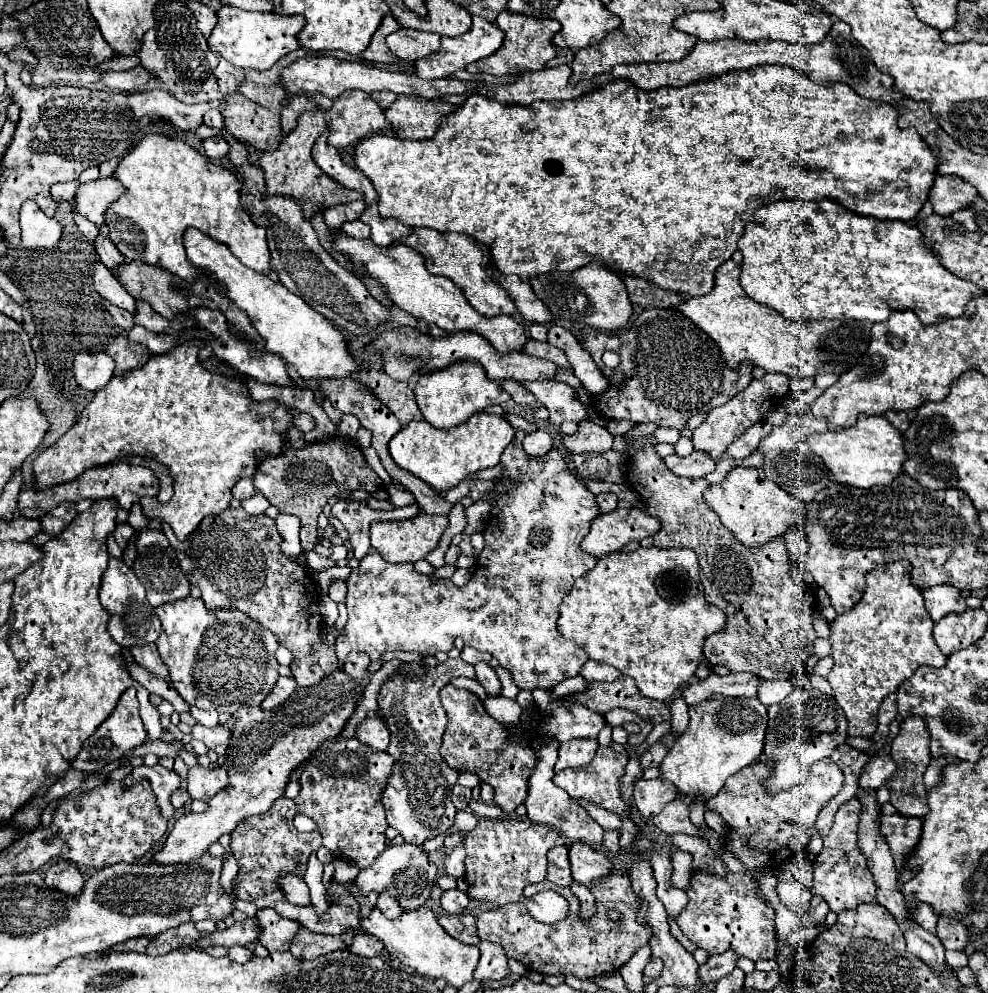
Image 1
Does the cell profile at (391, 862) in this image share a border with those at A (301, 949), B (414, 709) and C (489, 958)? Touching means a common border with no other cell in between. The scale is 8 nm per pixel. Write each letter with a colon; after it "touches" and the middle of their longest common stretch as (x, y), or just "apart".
A: apart
B: touches (412, 843)
C: apart

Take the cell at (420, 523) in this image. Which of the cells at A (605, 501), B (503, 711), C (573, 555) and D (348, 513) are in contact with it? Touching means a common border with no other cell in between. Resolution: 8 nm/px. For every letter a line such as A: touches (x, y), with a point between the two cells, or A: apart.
A: apart
B: apart
C: touches (388, 560)
D: touches (388, 521)

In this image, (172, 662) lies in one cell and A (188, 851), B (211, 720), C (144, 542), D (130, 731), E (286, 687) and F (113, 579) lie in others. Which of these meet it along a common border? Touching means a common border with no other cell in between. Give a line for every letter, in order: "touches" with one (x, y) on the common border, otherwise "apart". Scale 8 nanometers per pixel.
A: touches (246, 705)
B: touches (205, 709)
C: touches (172, 601)
D: apart
E: touches (270, 691)
F: touches (160, 625)

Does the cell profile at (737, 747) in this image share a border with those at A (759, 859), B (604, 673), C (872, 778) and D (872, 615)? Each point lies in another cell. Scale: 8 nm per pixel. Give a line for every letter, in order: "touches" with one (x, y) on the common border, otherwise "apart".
A: touches (730, 776)
B: apart
C: apart
D: apart

